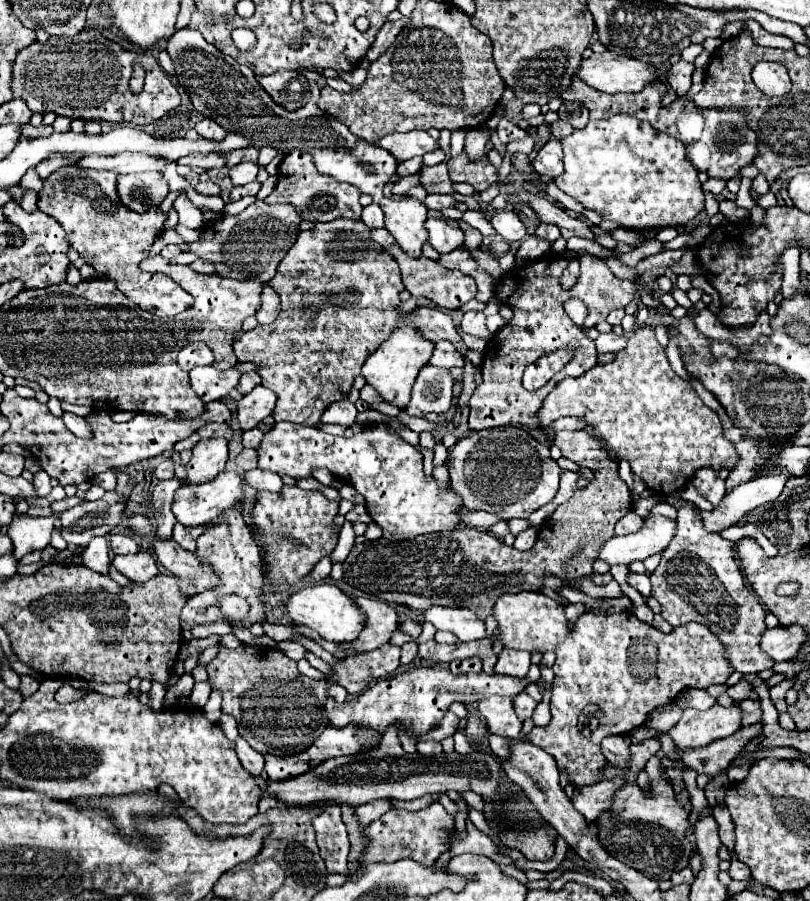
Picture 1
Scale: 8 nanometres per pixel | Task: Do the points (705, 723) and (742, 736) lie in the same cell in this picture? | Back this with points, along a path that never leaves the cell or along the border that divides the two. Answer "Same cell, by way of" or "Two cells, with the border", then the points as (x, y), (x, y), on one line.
Two cells, with the border (676, 749), (687, 751), (690, 749), (706, 748), (715, 740), (731, 736), (740, 727)

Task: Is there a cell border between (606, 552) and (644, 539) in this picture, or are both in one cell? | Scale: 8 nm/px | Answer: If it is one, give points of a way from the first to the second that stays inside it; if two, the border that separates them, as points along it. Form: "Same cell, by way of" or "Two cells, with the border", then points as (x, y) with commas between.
Same cell, by way of (625, 547)

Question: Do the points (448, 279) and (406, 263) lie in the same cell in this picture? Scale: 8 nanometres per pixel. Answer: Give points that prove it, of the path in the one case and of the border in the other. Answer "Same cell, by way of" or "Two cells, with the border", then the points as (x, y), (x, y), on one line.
Same cell, by way of (429, 266)

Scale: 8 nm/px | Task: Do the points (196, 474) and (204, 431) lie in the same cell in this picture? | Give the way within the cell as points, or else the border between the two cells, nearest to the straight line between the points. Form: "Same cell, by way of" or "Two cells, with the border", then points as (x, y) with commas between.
Two cells, with the border (202, 439), (209, 439), (212, 437), (223, 437), (226, 438), (228, 441)

